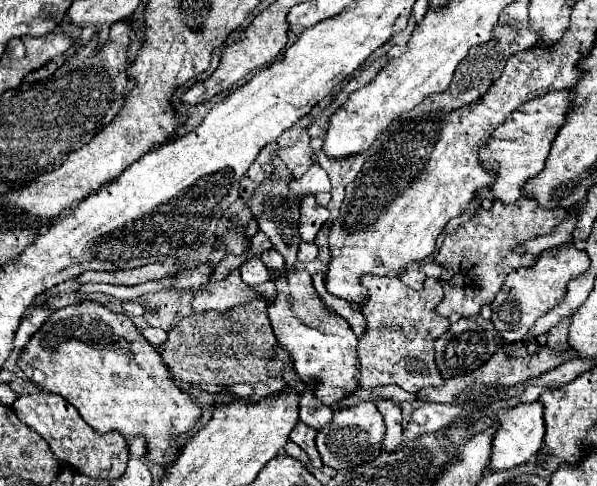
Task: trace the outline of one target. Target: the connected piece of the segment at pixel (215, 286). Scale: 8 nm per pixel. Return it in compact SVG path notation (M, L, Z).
M234 270L230 276L222 282L208 282L200 288L200 292L194 294L192 308L196 312L216 310L216 312L228 312L230 308L236 308L244 302L260 298L248 284L242 282L240 272Z

